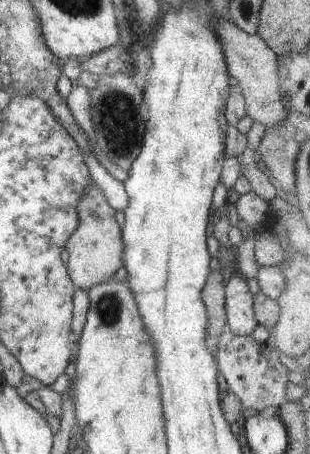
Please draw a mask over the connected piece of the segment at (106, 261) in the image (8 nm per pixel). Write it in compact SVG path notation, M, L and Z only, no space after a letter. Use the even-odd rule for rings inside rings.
M94 182L89 183L89 187L85 187L81 201L77 205L79 225L66 244L66 250L69 252L67 273L75 287L81 291L89 291L95 285L113 279L115 273L123 266L121 261L123 241L121 241L121 229L116 223L115 213L116 211L105 201L101 189Z

